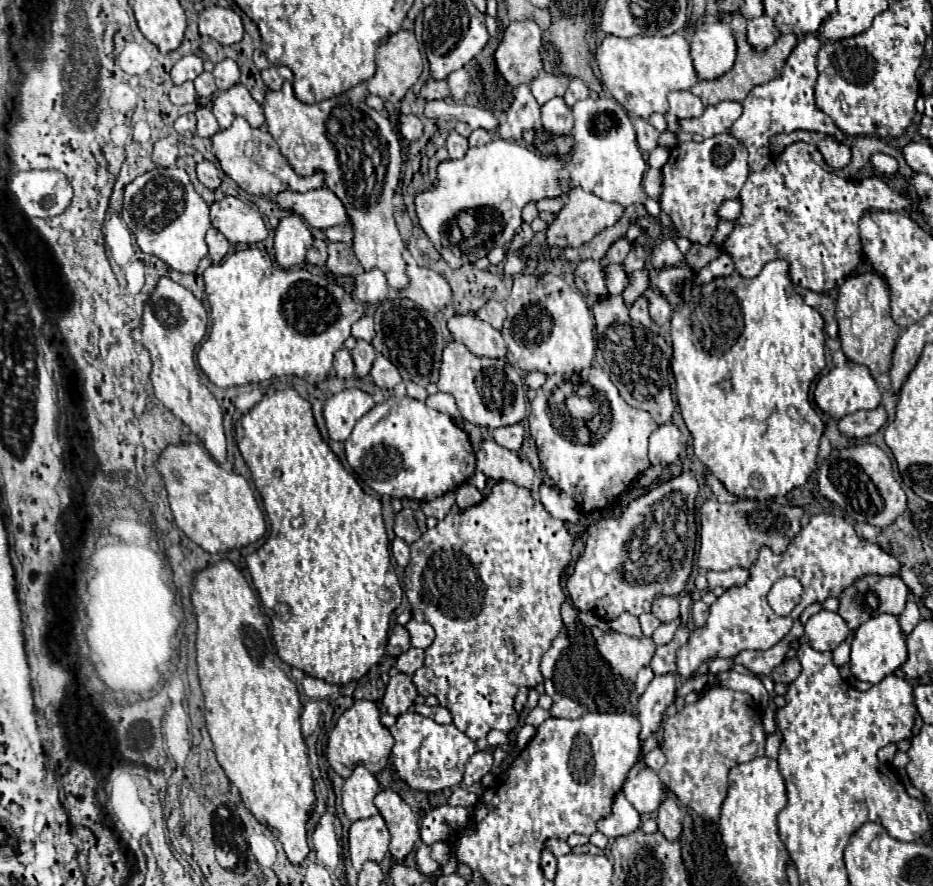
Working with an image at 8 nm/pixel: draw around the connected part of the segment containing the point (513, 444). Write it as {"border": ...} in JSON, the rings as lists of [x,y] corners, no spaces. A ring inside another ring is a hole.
{"border":[[[518,423],[518,425],[510,425],[510,427],[500,427],[500,429],[494,429],[494,439],[498,445],[510,449],[510,451],[518,451],[522,447],[522,441],[524,441],[524,427]]]}

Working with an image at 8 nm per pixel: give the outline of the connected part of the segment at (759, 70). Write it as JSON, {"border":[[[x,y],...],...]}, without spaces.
{"border":[[[732,15],[730,17],[730,27],[734,31],[734,37],[736,37],[736,45],[738,45],[738,57],[736,57],[736,63],[734,67],[724,73],[722,77],[716,77],[716,79],[700,79],[696,85],[694,85],[694,93],[702,99],[704,105],[716,105],[724,99],[730,99],[730,101],[744,101],[744,97],[752,91],[752,87],[760,85],[760,83],[768,83],[770,79],[774,79],[782,65],[784,65],[784,59],[790,55],[790,51],[794,49],[796,45],[796,35],[780,35],[776,39],[774,45],[770,45],[766,51],[756,51],[750,47],[748,39],[746,39],[746,19],[742,15]]]}

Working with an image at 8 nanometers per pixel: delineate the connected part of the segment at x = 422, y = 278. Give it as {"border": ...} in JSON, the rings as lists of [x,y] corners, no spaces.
{"border":[[[412,263],[408,265],[408,275],[410,285],[408,289],[400,291],[400,297],[418,303],[428,313],[438,313],[452,303],[452,289],[440,273]]]}

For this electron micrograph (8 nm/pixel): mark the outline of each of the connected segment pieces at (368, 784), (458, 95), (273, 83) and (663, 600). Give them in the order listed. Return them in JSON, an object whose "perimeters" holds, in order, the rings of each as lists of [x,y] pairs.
{"perimeters":[[[[358,765],[354,773],[344,781],[342,789],[342,807],[350,821],[368,819],[378,813],[374,797],[380,793],[378,779],[364,767]]],[[[460,69],[460,71],[454,71],[452,75],[448,75],[448,85],[450,85],[450,97],[454,101],[462,101],[468,93],[468,87],[470,87],[470,75],[466,69]]],[[[270,67],[266,71],[262,71],[262,81],[266,83],[268,89],[272,91],[280,91],[284,81],[292,81],[292,71],[288,67]]],[[[658,595],[652,603],[652,613],[662,621],[670,623],[672,619],[678,617],[678,597],[672,595]]]]}

